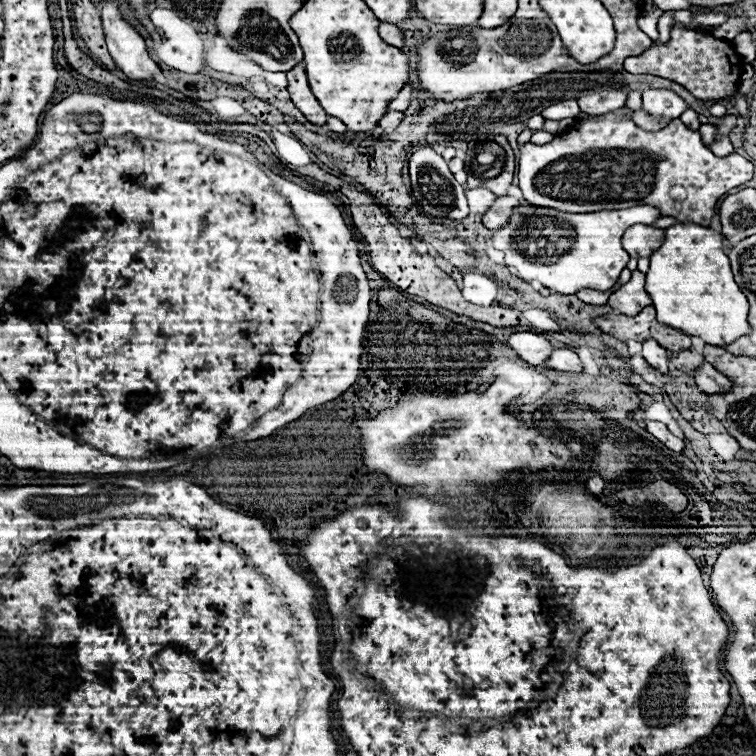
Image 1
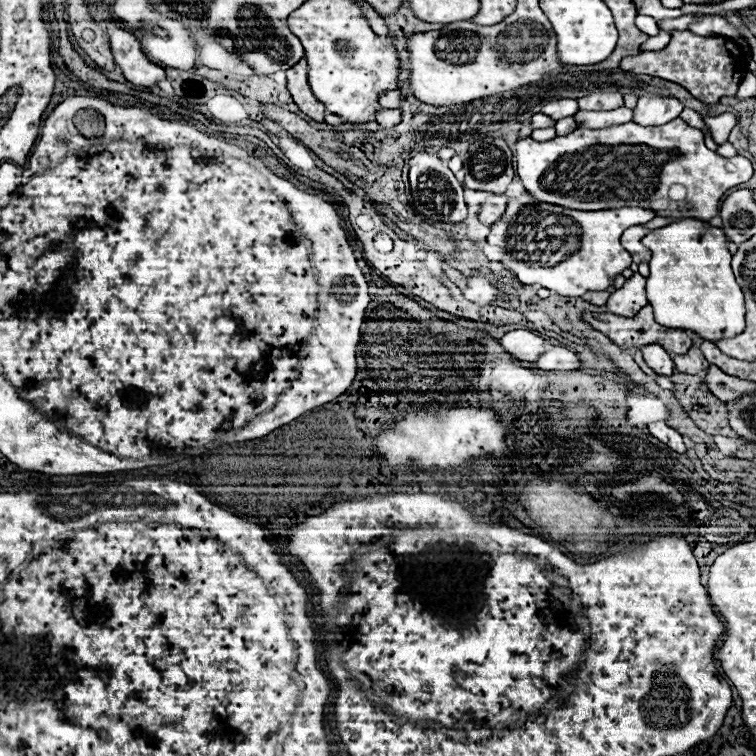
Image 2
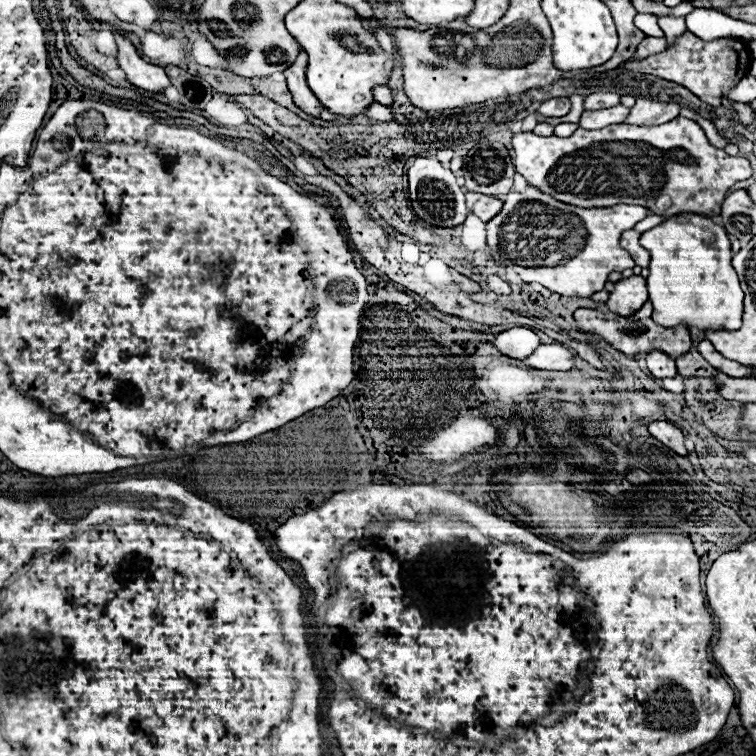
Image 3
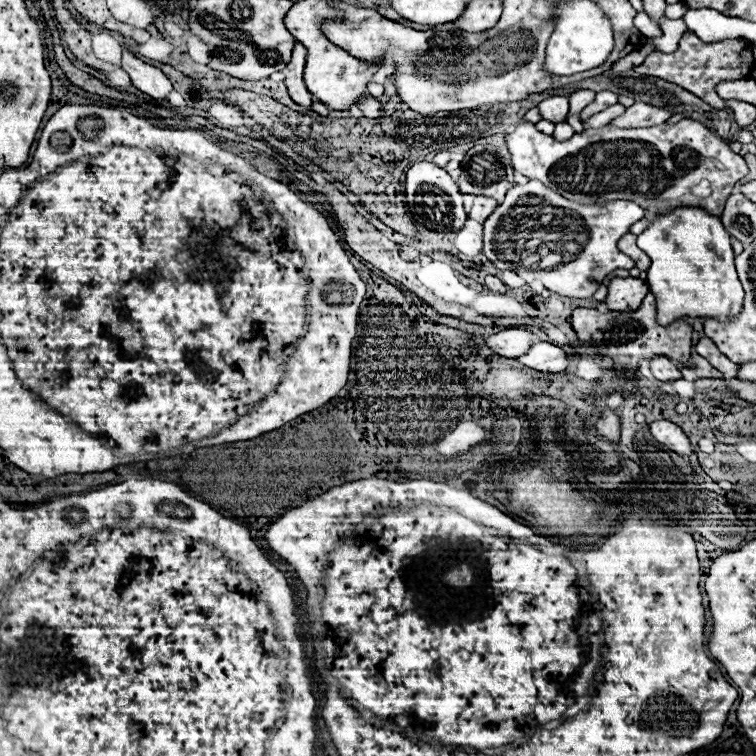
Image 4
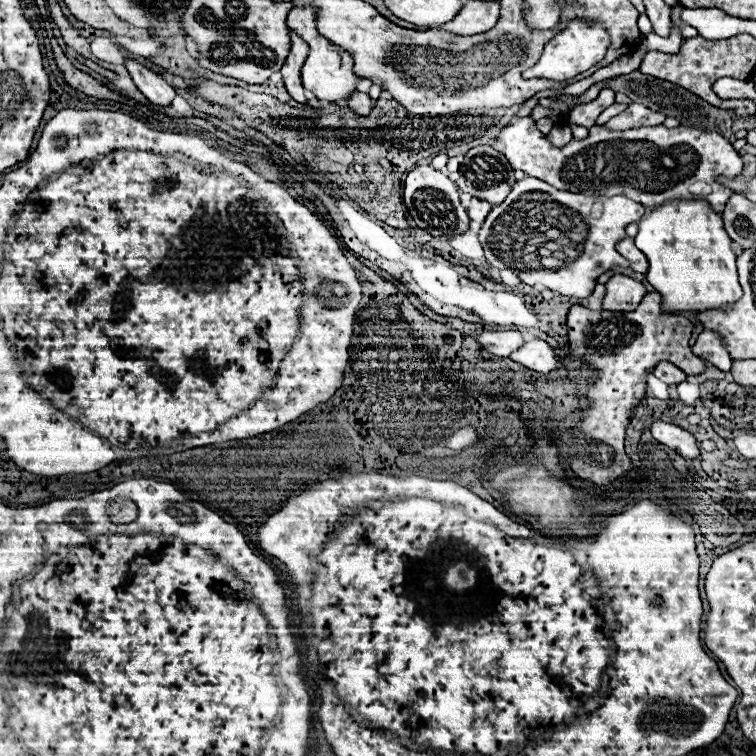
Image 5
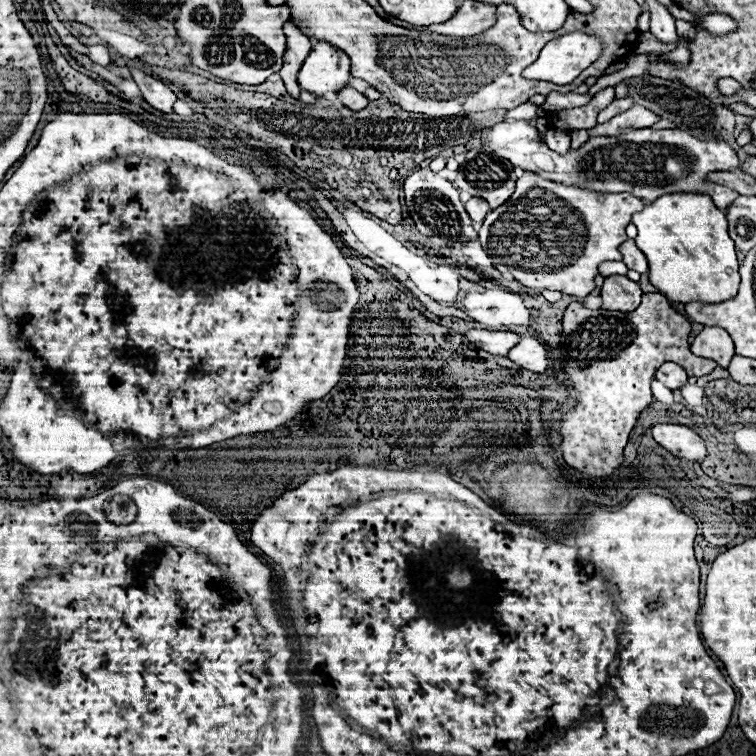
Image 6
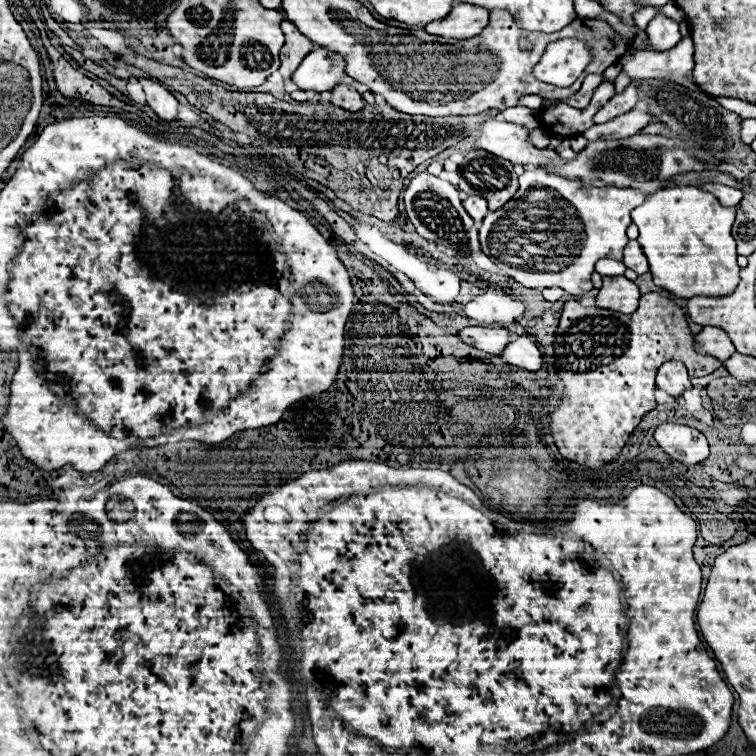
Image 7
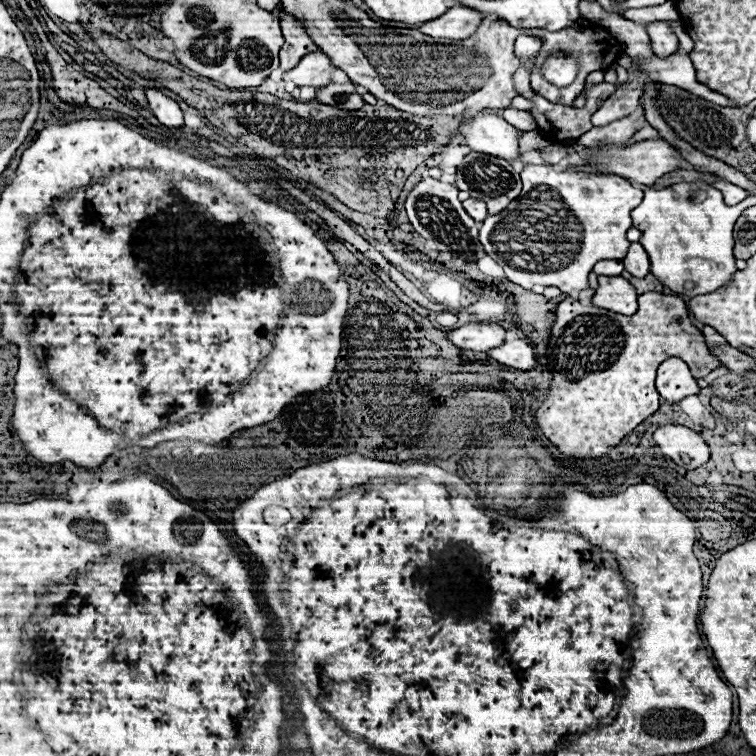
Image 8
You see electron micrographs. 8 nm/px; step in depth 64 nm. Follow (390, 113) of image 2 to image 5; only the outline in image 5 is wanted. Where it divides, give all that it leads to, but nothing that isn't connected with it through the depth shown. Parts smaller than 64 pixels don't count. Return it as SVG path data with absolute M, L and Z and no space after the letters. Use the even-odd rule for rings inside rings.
M352 92L346 98L346 104L356 112L356 114L370 114L370 110L374 108L374 100L364 94L364 92Z

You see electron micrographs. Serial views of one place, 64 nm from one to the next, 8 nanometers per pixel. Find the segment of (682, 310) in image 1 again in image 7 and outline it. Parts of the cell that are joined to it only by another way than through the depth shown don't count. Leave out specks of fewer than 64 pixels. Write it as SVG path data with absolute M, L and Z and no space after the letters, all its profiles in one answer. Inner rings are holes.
M676 186L664 188L654 194L648 194L644 204L632 210L632 222L640 228L638 242L648 256L650 272L654 284L672 292L676 298L692 296L726 296L738 284L738 264L736 264L736 242L732 238L732 224L736 218L736 206L726 208L720 200L702 188L696 186Z

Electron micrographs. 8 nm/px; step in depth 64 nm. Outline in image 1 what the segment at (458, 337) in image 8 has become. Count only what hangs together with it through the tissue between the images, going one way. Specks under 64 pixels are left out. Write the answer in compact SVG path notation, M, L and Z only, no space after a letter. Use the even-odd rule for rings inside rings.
M514 332L508 336L506 344L532 366L542 366L548 358L548 352L552 352L552 344L542 334L534 332Z

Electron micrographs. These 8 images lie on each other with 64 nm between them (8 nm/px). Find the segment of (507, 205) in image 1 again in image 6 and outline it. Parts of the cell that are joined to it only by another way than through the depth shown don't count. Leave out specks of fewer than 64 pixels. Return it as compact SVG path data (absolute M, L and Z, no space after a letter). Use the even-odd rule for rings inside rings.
M470 198L470 200L466 202L466 212L470 214L470 218L472 218L476 224L482 224L482 220L484 220L484 216L486 216L488 210L490 210L490 208L488 208L488 202L482 200L482 198Z

